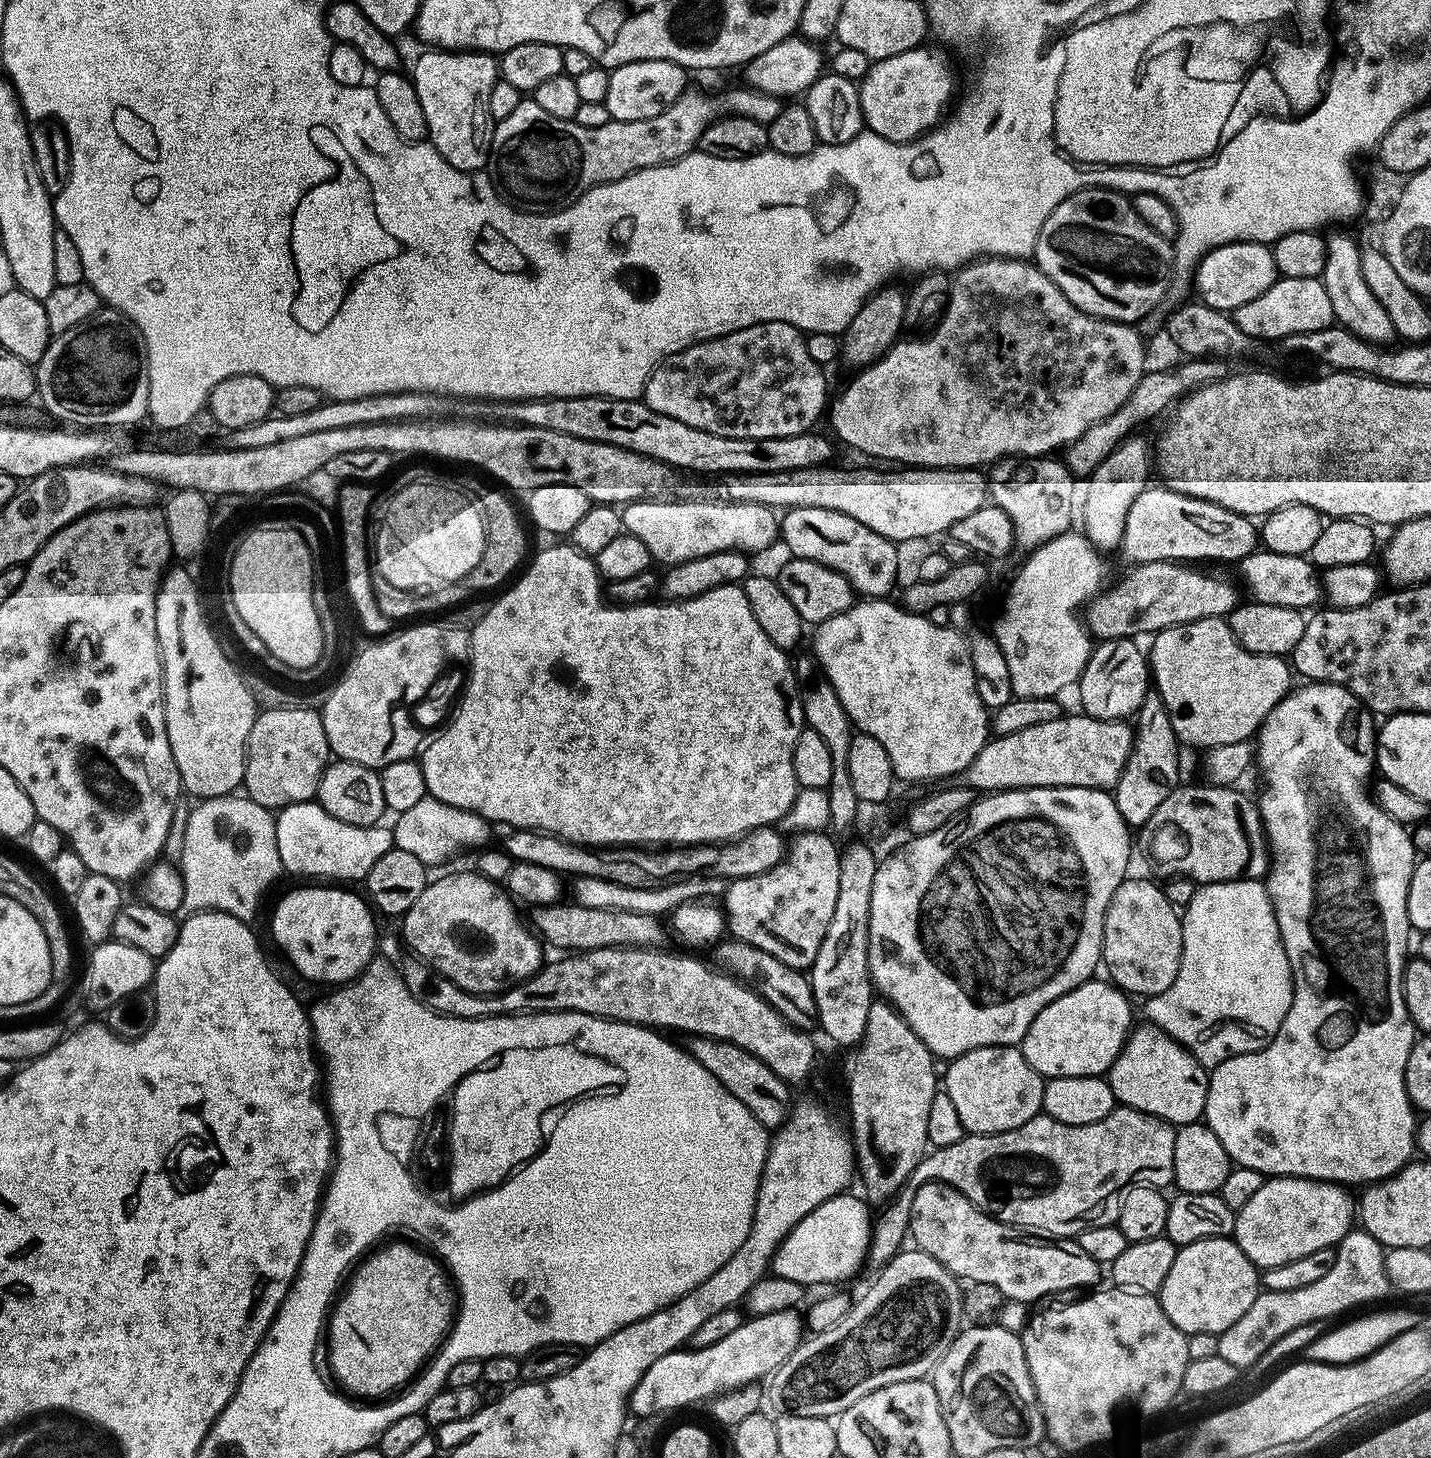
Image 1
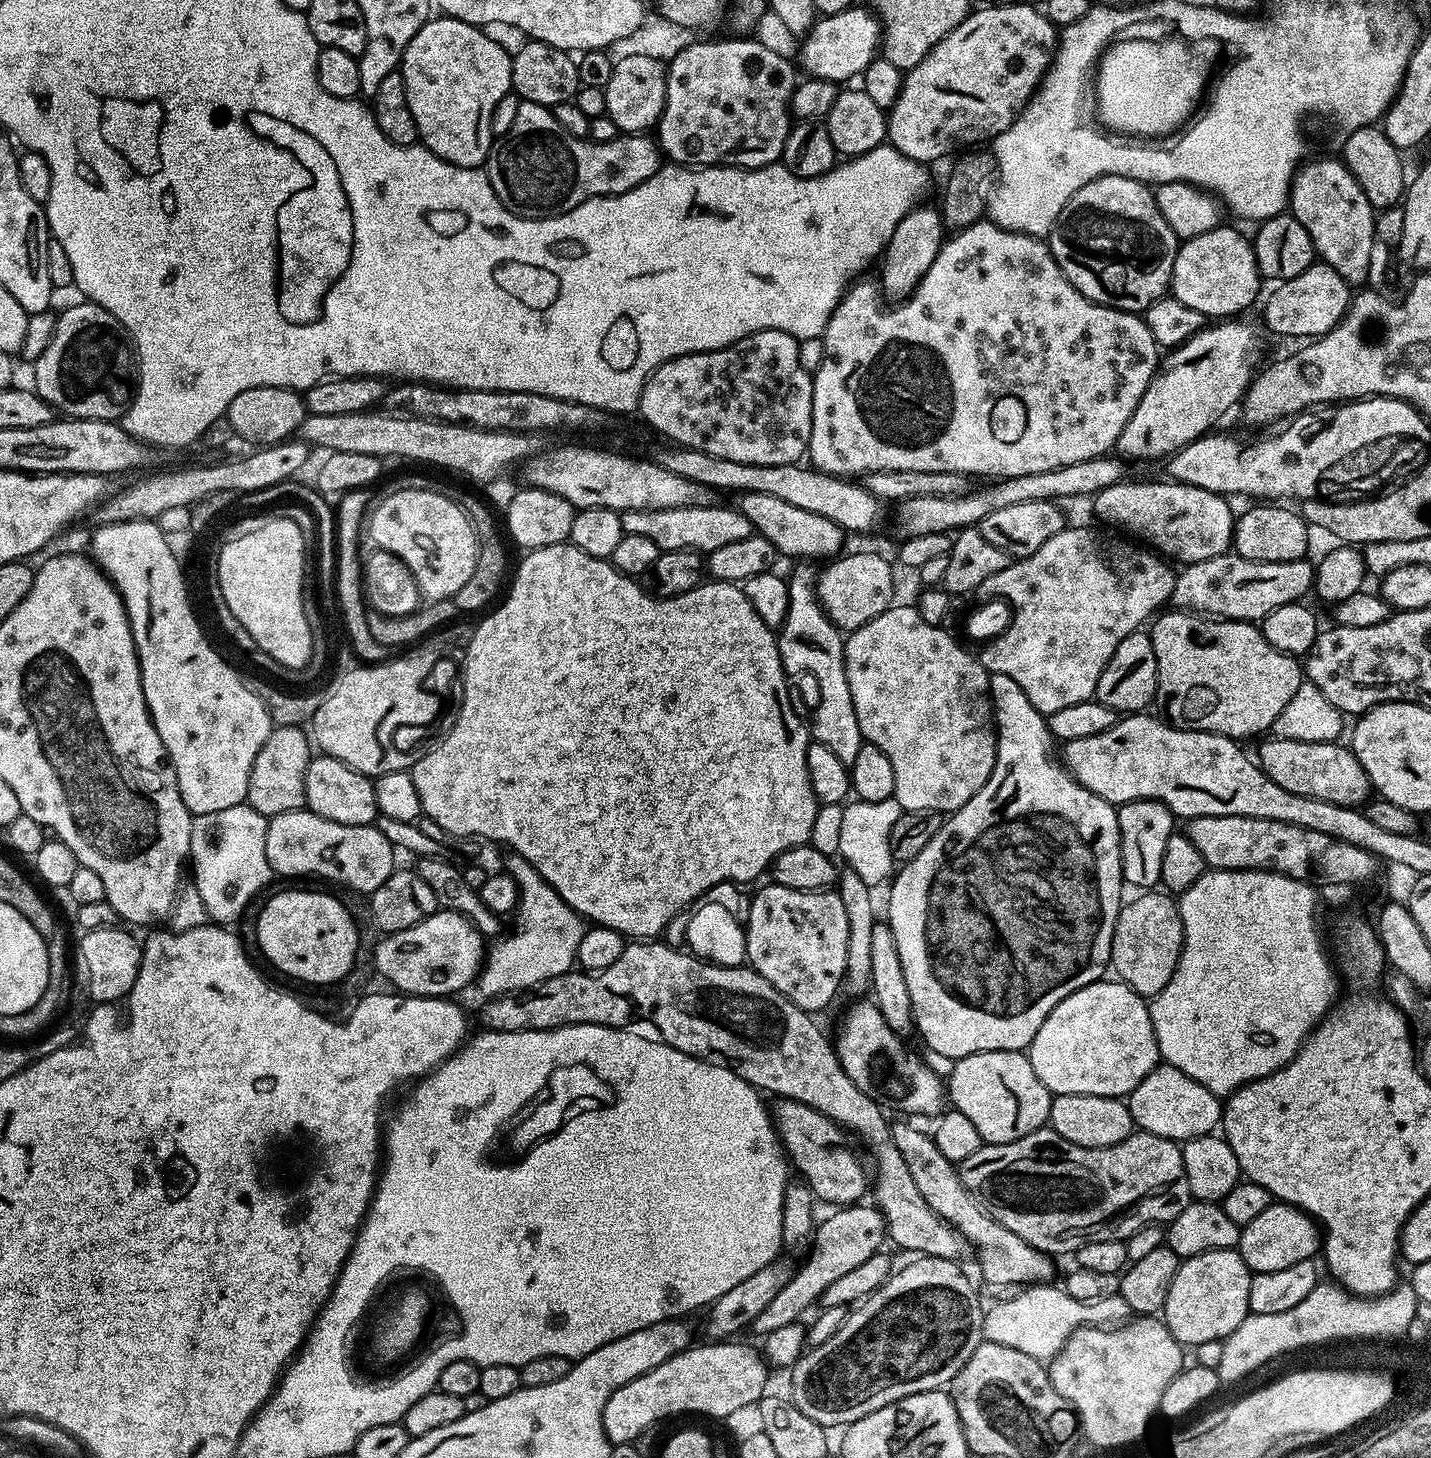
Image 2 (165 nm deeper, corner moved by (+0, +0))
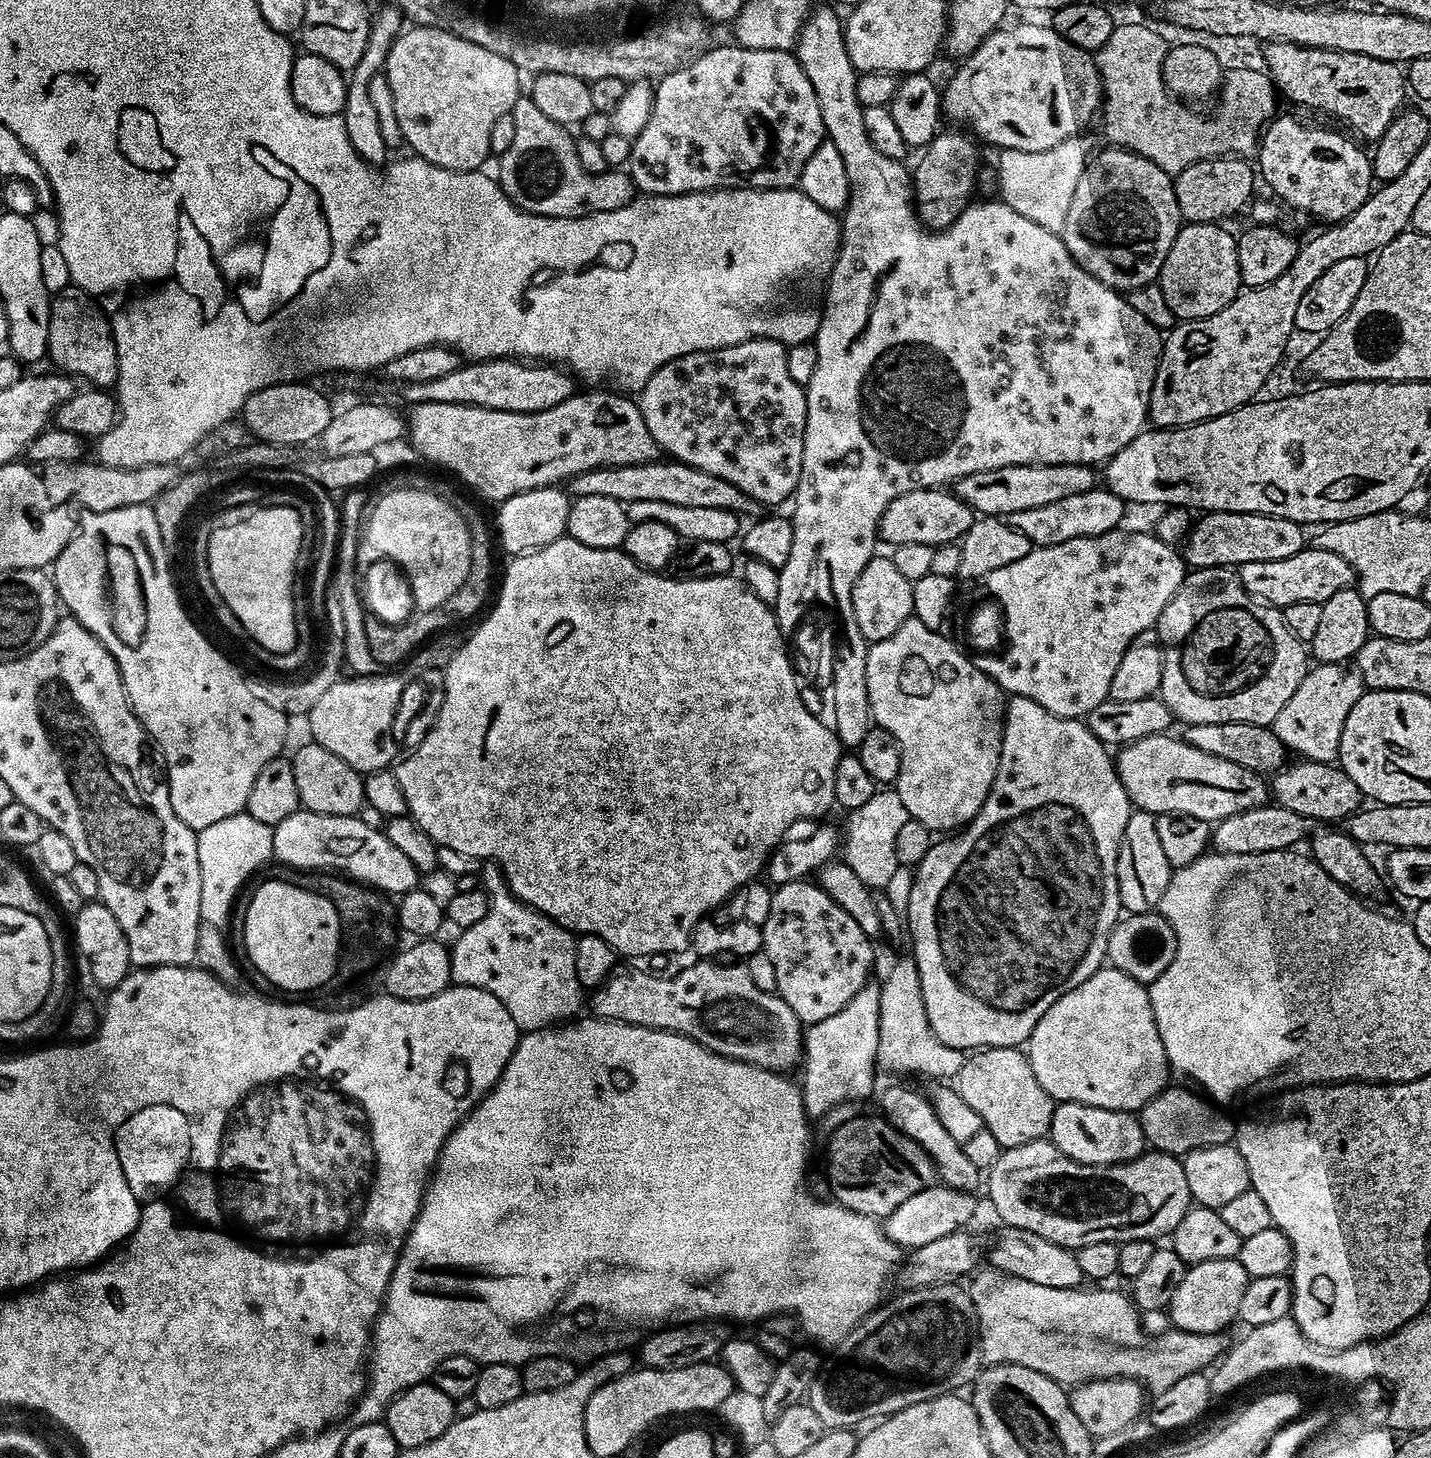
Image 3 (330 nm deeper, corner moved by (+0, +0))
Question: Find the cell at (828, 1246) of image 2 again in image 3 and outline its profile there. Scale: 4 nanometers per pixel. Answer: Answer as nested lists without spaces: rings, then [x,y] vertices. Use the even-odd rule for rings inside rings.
[[[936,1182],[930,1188],[918,1190],[918,1194],[910,1194],[910,1198],[906,1198],[906,1202],[902,1202],[883,1221],[882,1227],[902,1250],[921,1248],[937,1238],[946,1238],[946,1234],[967,1229],[976,1212],[976,1198],[971,1192],[954,1190],[942,1182]]]

